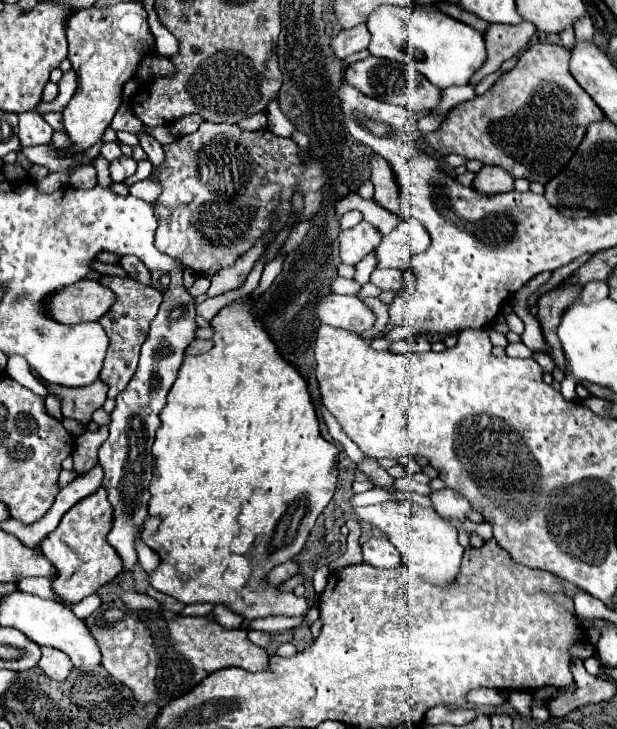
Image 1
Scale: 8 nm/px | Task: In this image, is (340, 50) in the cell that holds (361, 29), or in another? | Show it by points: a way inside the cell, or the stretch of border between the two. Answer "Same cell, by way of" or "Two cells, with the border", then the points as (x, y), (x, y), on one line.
Same cell, by way of (340, 41)

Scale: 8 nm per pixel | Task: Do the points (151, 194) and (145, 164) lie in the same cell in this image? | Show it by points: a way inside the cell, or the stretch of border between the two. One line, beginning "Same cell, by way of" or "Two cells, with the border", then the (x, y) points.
Two cells, with the border (129, 187), (135, 184), (135, 182), (146, 180), (148, 177), (152, 176)

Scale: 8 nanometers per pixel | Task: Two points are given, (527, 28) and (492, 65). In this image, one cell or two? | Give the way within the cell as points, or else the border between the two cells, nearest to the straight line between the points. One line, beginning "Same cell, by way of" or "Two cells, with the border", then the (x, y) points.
Same cell, by way of (502, 42)

